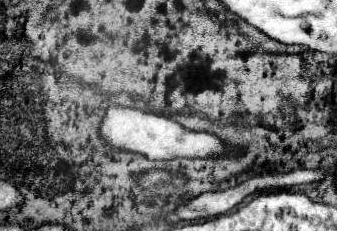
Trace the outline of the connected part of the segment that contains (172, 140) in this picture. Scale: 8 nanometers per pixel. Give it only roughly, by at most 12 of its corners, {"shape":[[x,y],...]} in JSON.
{"shape":[[110,107],[100,133],[148,159],[226,151],[210,133],[170,117]]}

